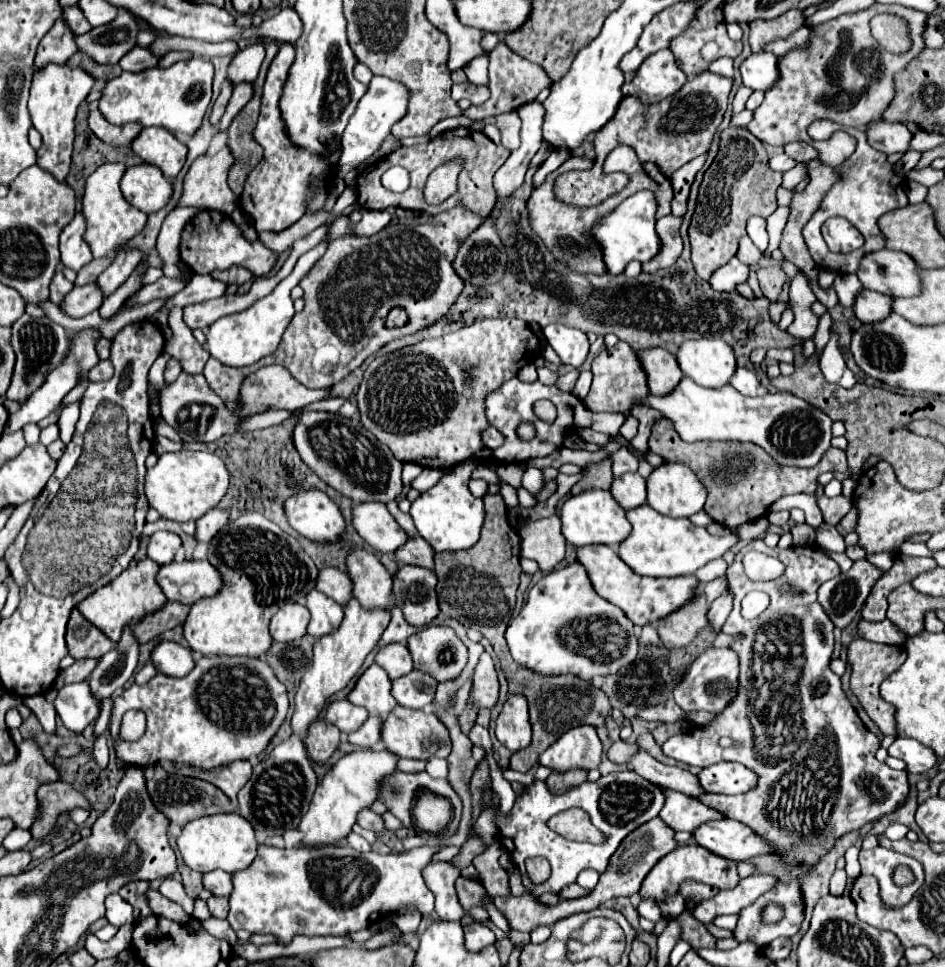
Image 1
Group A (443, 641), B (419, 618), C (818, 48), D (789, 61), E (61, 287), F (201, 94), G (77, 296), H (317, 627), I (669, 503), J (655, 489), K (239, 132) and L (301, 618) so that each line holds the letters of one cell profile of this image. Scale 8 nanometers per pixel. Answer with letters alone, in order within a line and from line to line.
A
B
C D
E
F
G
H
I J
K
L

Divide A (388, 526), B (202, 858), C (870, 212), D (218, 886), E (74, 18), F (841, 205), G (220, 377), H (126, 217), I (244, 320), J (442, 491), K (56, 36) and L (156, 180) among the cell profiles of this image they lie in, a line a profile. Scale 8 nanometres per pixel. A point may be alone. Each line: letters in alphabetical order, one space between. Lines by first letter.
A
B
C F
D
E
G
H
I
J
K
L

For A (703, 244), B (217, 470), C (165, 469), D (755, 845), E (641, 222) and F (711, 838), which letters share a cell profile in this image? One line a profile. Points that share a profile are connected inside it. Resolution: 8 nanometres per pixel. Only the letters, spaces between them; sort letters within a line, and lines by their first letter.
A
B C
D F
E

